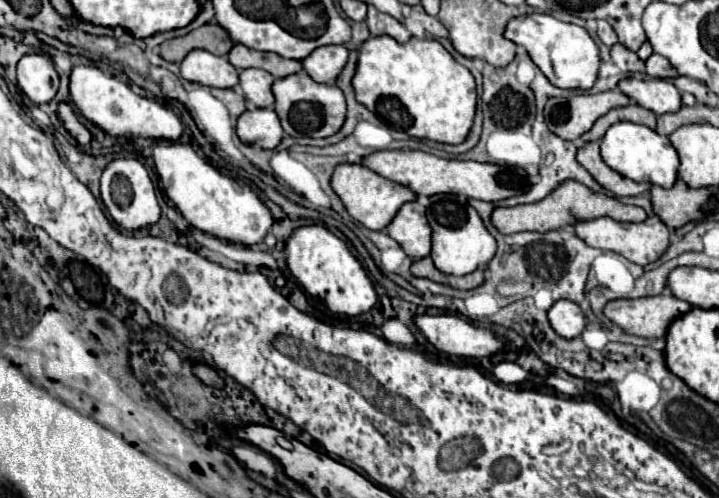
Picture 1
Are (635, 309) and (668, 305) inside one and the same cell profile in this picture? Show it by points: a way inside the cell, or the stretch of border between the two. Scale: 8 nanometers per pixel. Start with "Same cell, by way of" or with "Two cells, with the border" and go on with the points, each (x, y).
Same cell, by way of (651, 304)

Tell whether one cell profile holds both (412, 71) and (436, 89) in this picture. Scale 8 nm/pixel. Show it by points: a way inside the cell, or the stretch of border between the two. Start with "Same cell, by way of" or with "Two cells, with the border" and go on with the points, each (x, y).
Same cell, by way of (431, 92)

